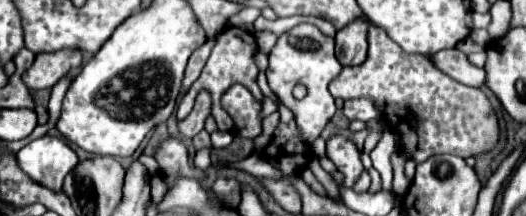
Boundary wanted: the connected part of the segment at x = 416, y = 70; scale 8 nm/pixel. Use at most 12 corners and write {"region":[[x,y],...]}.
{"region":[[369,26],[369,56],[331,80],[373,98],[405,158],[487,152],[497,118],[455,82]]}

